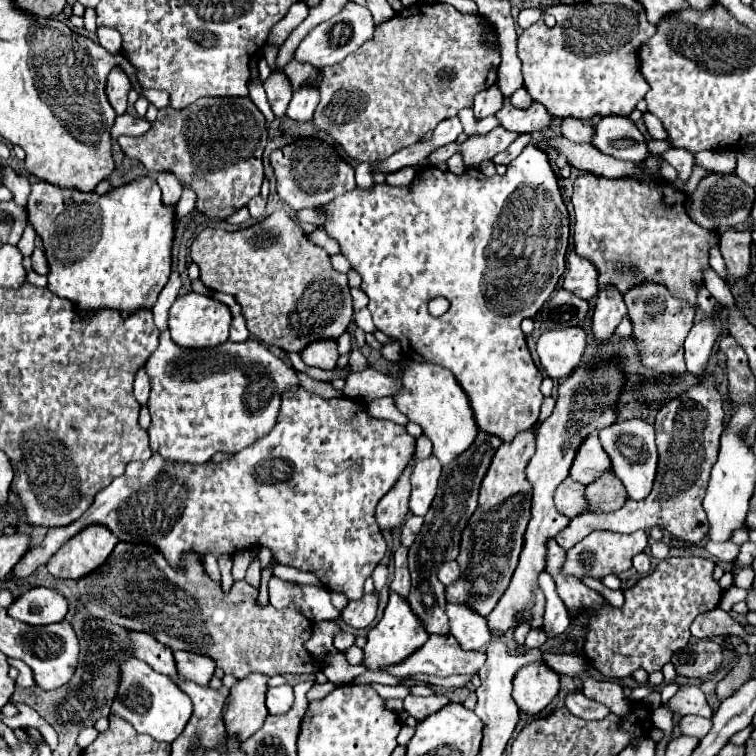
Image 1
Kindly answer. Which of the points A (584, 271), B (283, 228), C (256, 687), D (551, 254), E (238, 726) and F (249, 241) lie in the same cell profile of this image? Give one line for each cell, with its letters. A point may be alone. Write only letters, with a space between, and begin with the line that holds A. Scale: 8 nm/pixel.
A
B F
C E
D

